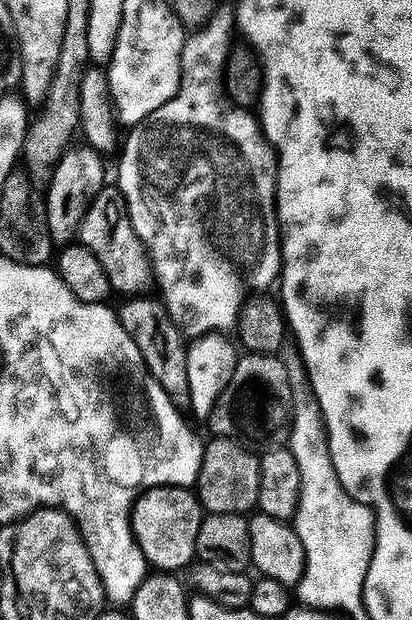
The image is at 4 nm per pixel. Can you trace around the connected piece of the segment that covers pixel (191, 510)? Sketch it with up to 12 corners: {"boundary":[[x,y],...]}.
{"boundary":[[153,486],[131,521],[146,563],[194,561],[203,507],[192,489]]}

